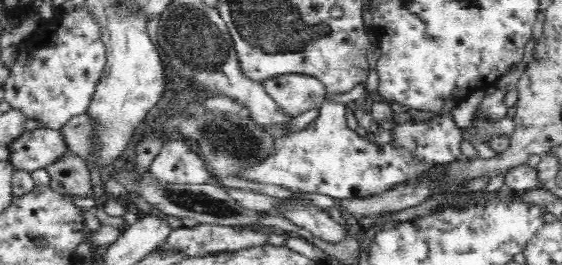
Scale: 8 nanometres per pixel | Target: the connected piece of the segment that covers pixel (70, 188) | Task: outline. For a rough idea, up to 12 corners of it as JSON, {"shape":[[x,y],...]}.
{"shape":[[66,151],[43,169],[49,187],[68,196],[92,196],[91,173]]}

